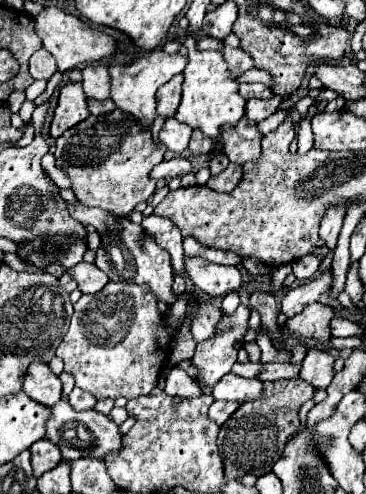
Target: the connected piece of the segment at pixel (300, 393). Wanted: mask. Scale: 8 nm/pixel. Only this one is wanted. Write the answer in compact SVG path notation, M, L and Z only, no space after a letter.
M300 378L276 380L264 384L264 398L260 402L244 402L236 414L220 428L218 446L224 460L226 476L262 476L272 470L272 464L280 458L286 438L298 430L298 408L304 400L314 396L314 388Z

